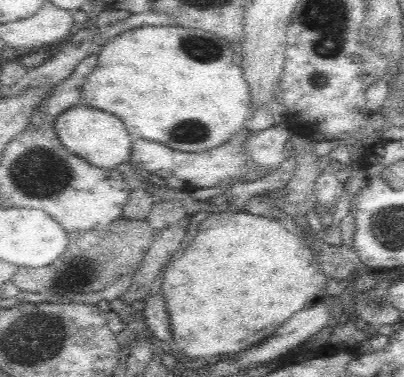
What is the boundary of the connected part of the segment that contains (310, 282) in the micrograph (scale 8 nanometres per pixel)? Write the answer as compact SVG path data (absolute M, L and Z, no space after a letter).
M245 211L210 213L197 226L198 235L182 251L182 255L173 257L166 264L161 293L166 297L170 313L172 344L183 355L192 359L204 357L204 361L232 357L232 353L270 337L296 311L318 302L330 304L335 300L328 294L328 277L318 257L302 242L298 232L280 225L280 222Z

